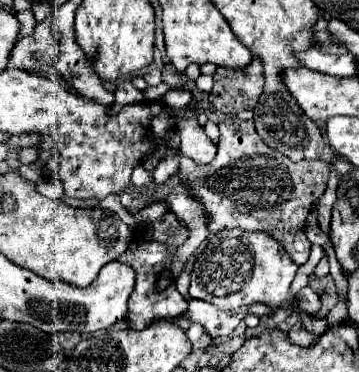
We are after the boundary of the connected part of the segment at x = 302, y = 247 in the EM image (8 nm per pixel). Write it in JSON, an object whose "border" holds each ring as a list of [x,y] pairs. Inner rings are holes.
{"border":[[[226,117],[220,125],[218,153],[212,163],[198,165],[190,157],[180,155],[178,177],[190,195],[204,201],[212,209],[210,233],[222,229],[264,231],[274,237],[296,265],[304,265],[310,255],[310,241],[304,233],[306,217],[314,201],[324,193],[328,181],[326,161],[290,161],[282,153],[268,149],[256,133],[252,121]]]}

